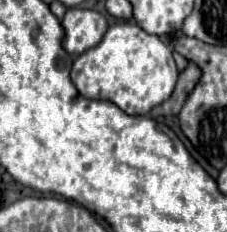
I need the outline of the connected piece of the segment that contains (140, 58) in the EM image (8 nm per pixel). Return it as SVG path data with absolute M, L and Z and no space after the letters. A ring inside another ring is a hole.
M131 21L115 23L107 29L103 41L73 61L71 79L77 91L87 99L109 99L127 115L147 115L153 107L167 101L177 83L179 71L173 59L173 47L157 35L143 33Z

